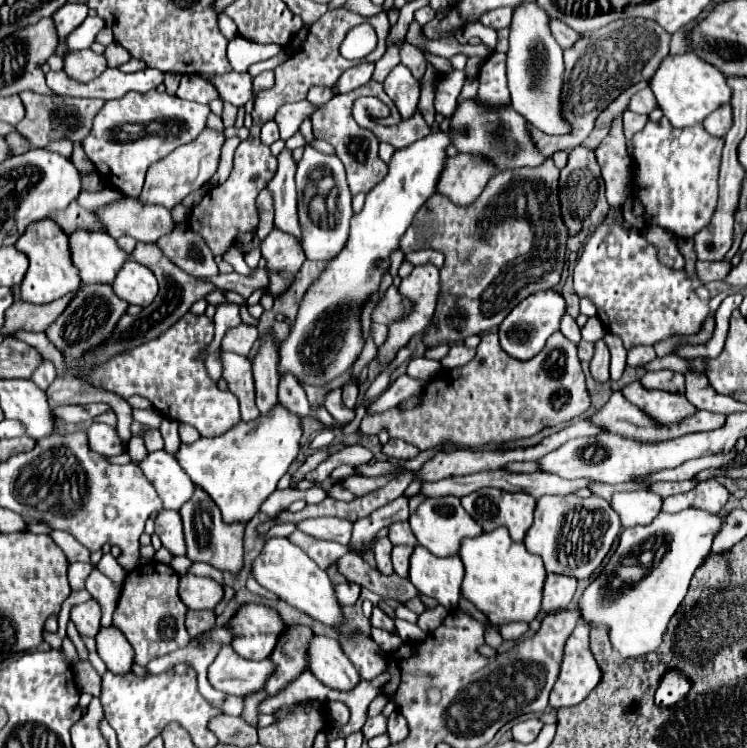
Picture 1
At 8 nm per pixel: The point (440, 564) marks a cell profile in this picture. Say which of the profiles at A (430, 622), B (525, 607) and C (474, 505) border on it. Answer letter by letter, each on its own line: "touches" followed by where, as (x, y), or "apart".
A: touches (445, 606)
B: touches (463, 575)
C: apart

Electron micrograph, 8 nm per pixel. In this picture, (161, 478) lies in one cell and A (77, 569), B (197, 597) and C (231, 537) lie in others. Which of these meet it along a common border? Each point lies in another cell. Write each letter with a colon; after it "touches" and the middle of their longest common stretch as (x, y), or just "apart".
A: apart
B: apart
C: touches (189, 499)

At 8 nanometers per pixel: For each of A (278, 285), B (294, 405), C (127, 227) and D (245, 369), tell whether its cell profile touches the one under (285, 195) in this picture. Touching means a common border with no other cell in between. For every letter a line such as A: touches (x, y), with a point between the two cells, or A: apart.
A: touches (287, 234)
B: apart
C: apart
D: apart

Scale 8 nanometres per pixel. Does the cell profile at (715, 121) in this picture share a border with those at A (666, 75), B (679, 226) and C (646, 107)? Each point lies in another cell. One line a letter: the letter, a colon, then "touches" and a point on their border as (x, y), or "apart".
A: touches (714, 110)
B: touches (709, 132)
C: apart

